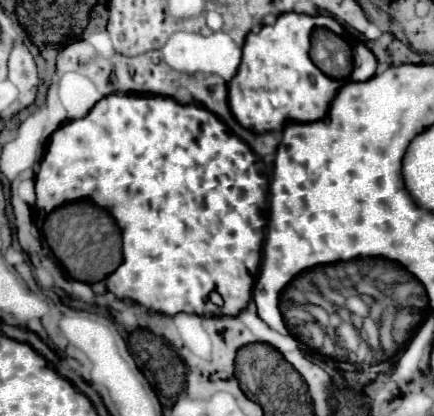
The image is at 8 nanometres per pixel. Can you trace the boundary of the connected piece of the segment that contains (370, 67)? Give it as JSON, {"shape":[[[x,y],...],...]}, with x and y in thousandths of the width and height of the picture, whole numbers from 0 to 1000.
{"shape":[[[832,101],[818,115],[818,163],[813,163],[813,192],[818,197],[836,197],[850,192],[855,183],[864,183],[869,173],[869,139],[864,130]]]}

